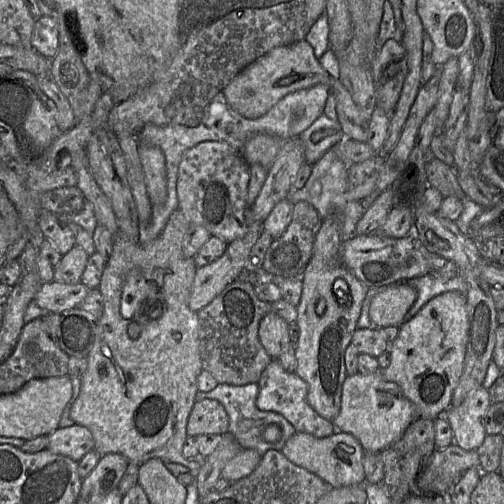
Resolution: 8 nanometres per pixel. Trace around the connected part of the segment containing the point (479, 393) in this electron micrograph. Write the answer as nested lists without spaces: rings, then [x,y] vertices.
[[[480,386],[463,403],[442,412],[453,431],[453,442],[465,450],[477,450],[487,435],[484,418],[491,405],[489,390]]]

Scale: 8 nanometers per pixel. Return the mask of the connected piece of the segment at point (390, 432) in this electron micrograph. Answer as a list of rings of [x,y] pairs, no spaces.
[[[382,371],[348,375],[343,383],[341,408],[332,421],[337,431],[350,433],[360,442],[365,452],[382,452],[396,444],[407,428],[418,418],[418,409],[394,382],[386,381]]]

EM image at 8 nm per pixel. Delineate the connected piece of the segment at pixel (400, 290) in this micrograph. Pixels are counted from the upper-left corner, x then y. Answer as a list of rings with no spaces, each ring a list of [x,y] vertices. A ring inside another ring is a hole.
[[[406,282],[381,287],[370,303],[369,315],[373,326],[400,327],[416,298],[416,289]]]

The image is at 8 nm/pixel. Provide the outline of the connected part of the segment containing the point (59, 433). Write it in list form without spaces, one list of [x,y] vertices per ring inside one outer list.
[[[81,425],[58,427],[48,436],[47,449],[79,462],[85,454],[94,449],[94,438],[92,433]]]

